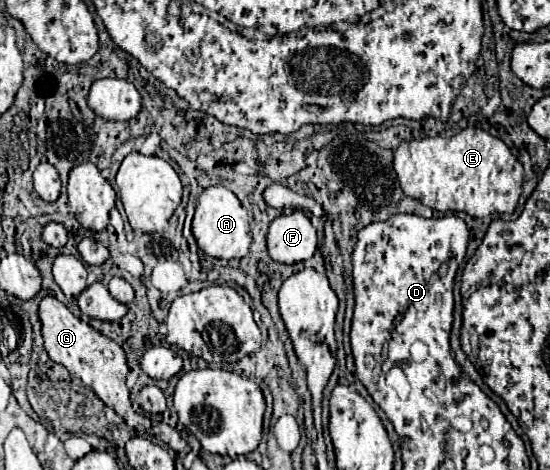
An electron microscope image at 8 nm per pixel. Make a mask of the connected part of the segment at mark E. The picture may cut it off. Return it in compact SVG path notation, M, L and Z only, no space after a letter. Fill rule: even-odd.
M466 127L460 133L444 139L444 137L422 137L412 141L402 141L394 151L394 171L400 179L402 191L418 199L422 205L432 207L436 211L456 211L468 213L472 217L486 217L492 213L512 213L518 205L518 197L522 193L522 163L512 155L504 141L492 137L484 129Z

